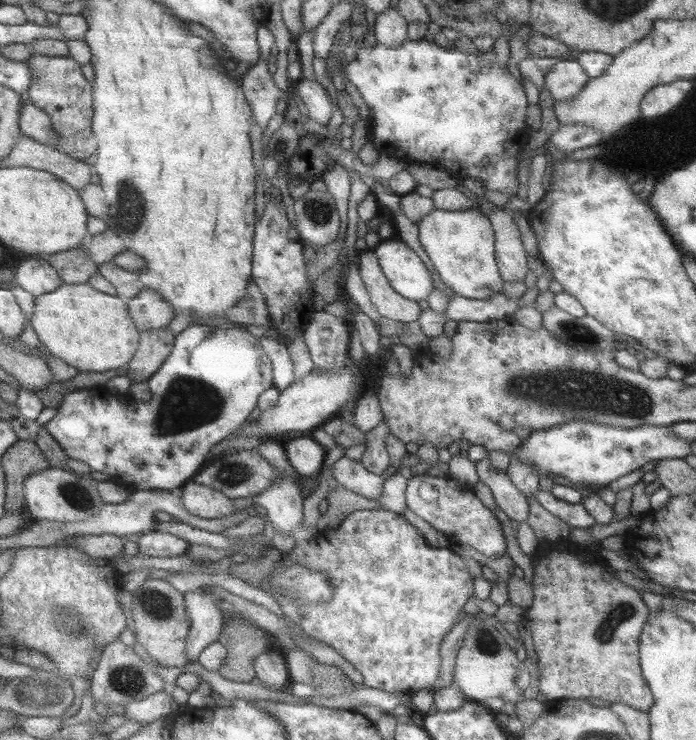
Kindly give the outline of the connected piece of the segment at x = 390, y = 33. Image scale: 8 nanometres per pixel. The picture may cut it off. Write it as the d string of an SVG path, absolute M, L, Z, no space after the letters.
M393 6L378 12L374 20L374 36L376 42L388 47L401 44L406 39L408 22Z

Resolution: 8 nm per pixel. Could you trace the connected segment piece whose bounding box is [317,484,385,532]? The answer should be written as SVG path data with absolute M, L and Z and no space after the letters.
M338 484L326 497L328 510L318 519L317 526L320 532L336 529L343 521L356 510L385 509L378 500L365 498L350 488Z

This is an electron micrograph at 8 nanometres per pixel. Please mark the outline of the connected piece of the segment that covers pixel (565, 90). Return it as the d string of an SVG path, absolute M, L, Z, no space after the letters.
M558 59L549 71L544 73L544 87L553 100L560 101L574 97L587 79L588 76L577 59Z

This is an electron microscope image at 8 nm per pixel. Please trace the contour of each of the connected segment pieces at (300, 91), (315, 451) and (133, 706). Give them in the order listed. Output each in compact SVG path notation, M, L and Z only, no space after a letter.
M299 79L295 83L295 93L299 95L308 110L309 117L320 124L329 124L335 107L326 90L315 79Z
M309 434L287 440L284 445L295 470L299 471L304 478L317 478L323 470L328 449Z
M159 692L141 701L125 705L125 719L132 719L142 724L150 724L174 714L173 696L169 692Z

